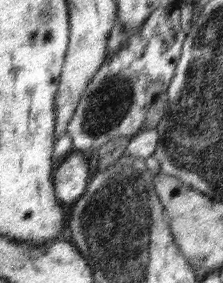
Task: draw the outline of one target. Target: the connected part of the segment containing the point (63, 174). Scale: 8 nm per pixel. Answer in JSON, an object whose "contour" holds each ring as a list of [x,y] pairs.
{"contour":[[[72,151],[53,173],[53,191],[63,206],[70,207],[85,193],[90,180],[88,154]]]}

